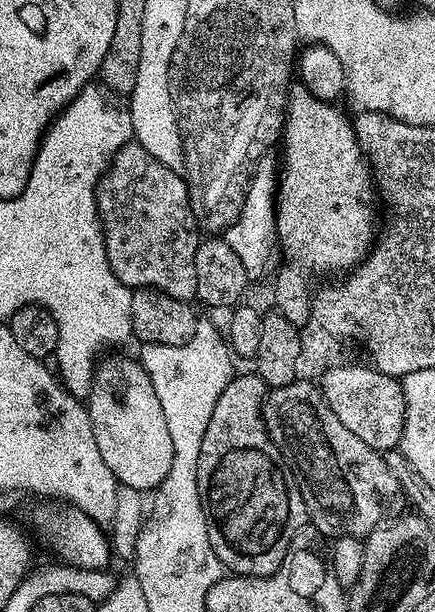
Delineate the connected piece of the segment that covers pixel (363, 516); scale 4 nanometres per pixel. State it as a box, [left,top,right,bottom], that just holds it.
[263,381,403,540]

